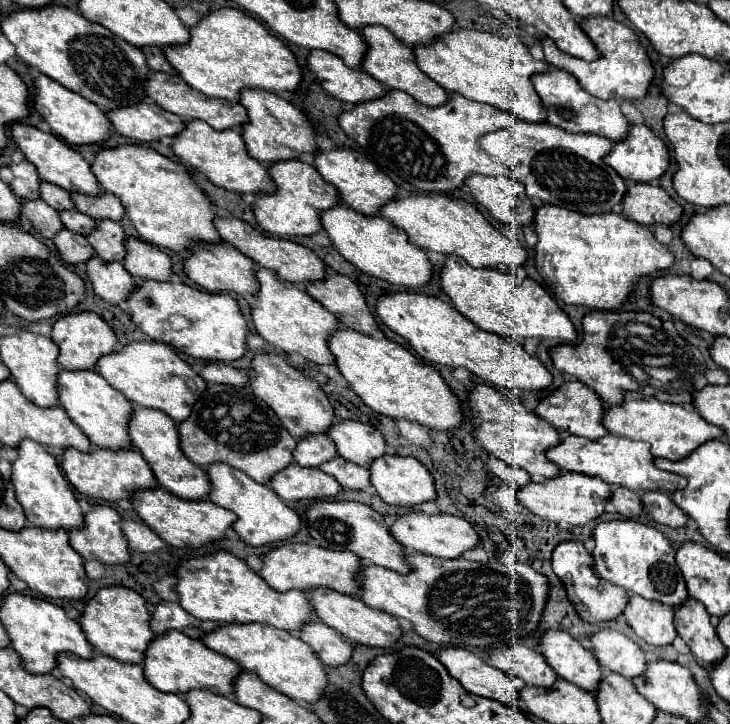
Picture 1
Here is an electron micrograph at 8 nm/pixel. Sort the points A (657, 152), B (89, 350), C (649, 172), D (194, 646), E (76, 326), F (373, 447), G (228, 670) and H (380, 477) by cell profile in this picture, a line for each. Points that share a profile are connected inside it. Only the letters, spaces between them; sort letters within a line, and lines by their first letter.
A C
B E
D G
F
H

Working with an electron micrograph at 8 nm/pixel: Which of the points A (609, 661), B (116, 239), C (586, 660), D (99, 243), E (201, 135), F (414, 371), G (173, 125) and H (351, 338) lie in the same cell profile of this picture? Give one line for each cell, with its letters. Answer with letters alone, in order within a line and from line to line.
A
B D
C
E
F H
G

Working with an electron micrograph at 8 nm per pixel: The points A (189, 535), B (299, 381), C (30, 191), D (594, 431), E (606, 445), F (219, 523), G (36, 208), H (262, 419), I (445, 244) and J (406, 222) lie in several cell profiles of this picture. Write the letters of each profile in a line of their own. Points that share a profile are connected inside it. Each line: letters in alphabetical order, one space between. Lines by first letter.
A F
B
C
D
E
G
H
I J

